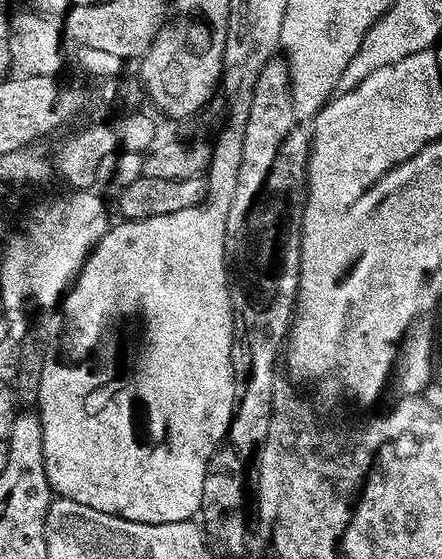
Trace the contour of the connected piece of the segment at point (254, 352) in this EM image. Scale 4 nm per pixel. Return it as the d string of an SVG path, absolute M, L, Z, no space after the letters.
M282 57L270 58L261 68L261 76L257 76L257 84L253 92L253 104L249 108L249 120L245 124L245 144L241 152L241 172L237 176L235 185L229 194L227 204L227 223L225 224L225 256L227 257L227 287L231 293L231 327L233 340L231 341L231 367L233 368L233 384L235 385L235 411L231 417L229 431L230 449L239 453L239 457L247 460L249 456L258 455L263 447L265 436L269 436L269 420L273 412L273 384L277 377L275 360L280 359L281 347L287 337L291 316L295 309L295 296L299 293L299 235L303 225L303 204L305 201L305 187L307 184L307 155L309 153L309 134L304 123L299 121L297 112L293 112L293 96L291 95L291 73L286 61Z

